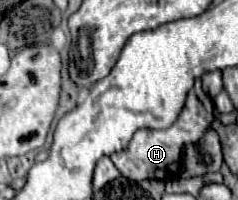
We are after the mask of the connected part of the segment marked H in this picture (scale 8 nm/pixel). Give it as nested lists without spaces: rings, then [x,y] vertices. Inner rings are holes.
[[[196,80],[194,88],[186,96],[186,102],[184,102],[180,116],[176,118],[176,122],[172,126],[162,128],[162,130],[150,130],[150,128],[136,130],[130,144],[124,150],[112,154],[112,162],[116,164],[116,168],[120,170],[122,176],[132,178],[136,182],[140,182],[144,178],[160,178],[160,180],[176,178],[180,172],[180,150],[182,150],[182,146],[188,142],[198,142],[214,118],[216,118],[214,102],[208,94],[204,94],[200,80]]]

